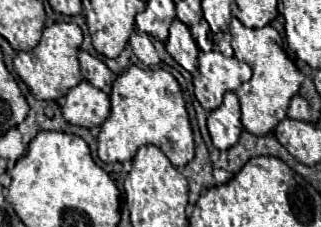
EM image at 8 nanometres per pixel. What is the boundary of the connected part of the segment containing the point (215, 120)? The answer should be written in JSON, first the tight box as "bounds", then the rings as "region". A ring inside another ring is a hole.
{"bounds":[208,93,242,151],"region":[[[226,93],[224,101],[218,109],[210,111],[208,115],[208,131],[214,141],[214,147],[220,151],[230,149],[240,133],[242,133],[242,123],[240,123],[240,105],[236,93]]]}

